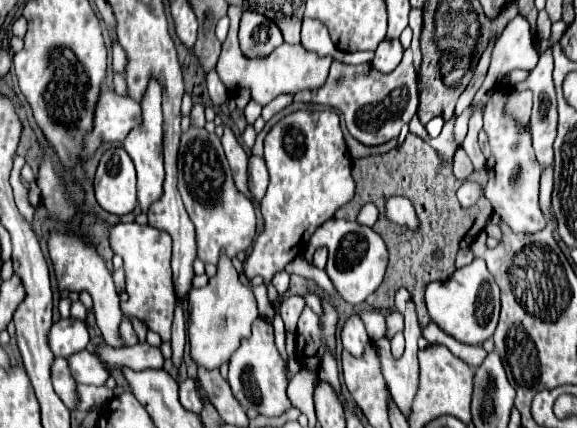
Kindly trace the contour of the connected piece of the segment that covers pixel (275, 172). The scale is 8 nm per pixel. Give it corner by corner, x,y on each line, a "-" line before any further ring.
297,110
281,118
265,136
265,162
269,170
269,188
265,198
261,200
261,212
265,218
265,230
259,234
251,246
251,254
243,262
243,274
251,280
253,276
261,276
265,284
271,284
271,278
281,272
293,258
303,254
311,234
329,218
333,218
335,210
347,204
353,198
353,178
351,178
351,154
343,140
343,132
339,126
339,116
331,110
309,112

